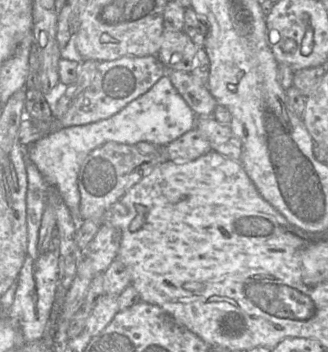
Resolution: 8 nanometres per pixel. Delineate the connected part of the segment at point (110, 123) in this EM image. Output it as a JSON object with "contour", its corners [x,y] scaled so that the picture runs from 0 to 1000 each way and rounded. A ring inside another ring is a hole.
{"contour":[[[500,213],[445,264],[351,327],[262,355],[171,366],[104,409],[73,418],[73,438],[107,466],[143,520],[180,545],[238,636],[244,548],[235,506],[250,460],[280,426],[326,403],[387,412],[454,403],[476,415],[503,415],[591,366],[598,352],[598,324],[527,244],[515,216]]]}

